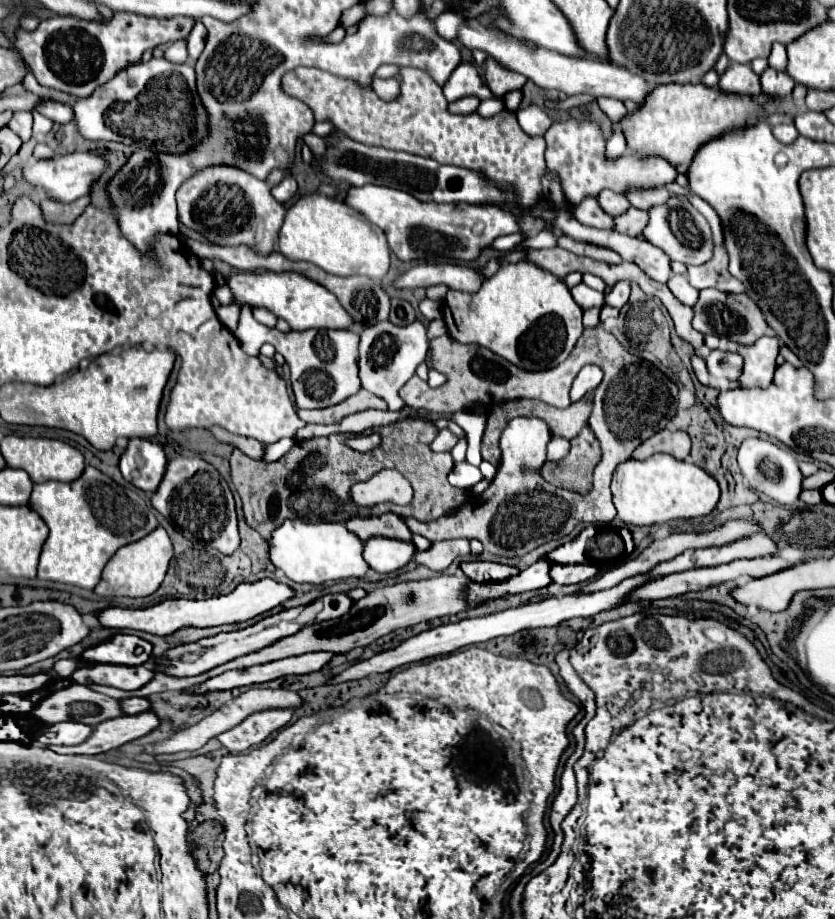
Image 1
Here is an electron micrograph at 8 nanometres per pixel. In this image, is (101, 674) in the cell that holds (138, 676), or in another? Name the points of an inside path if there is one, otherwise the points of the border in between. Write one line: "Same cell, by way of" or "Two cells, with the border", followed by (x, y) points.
Same cell, by way of (137, 678), (104, 669)

